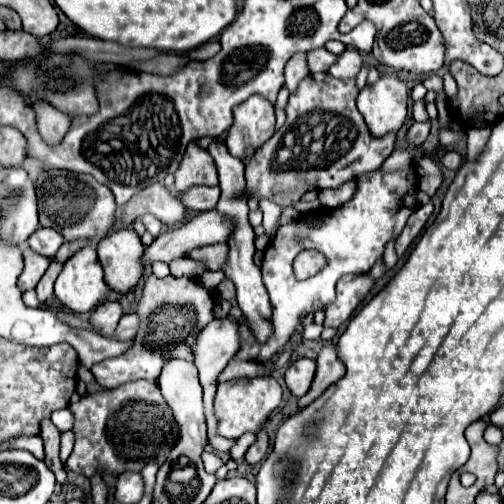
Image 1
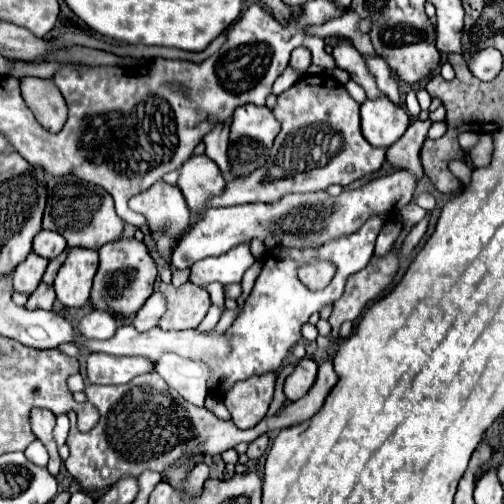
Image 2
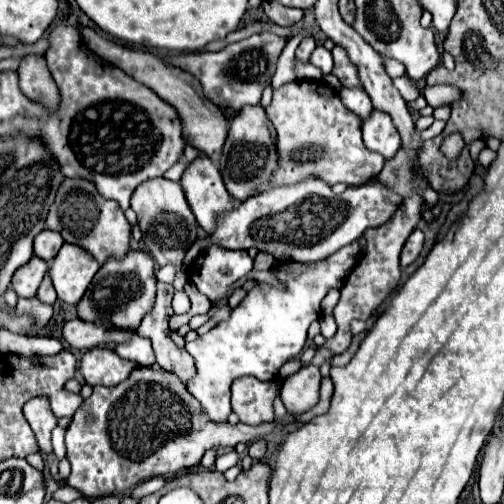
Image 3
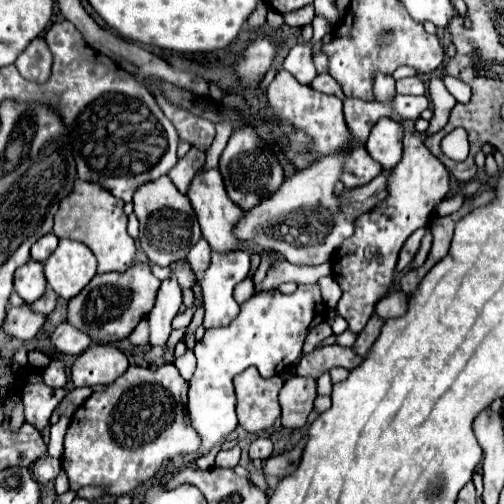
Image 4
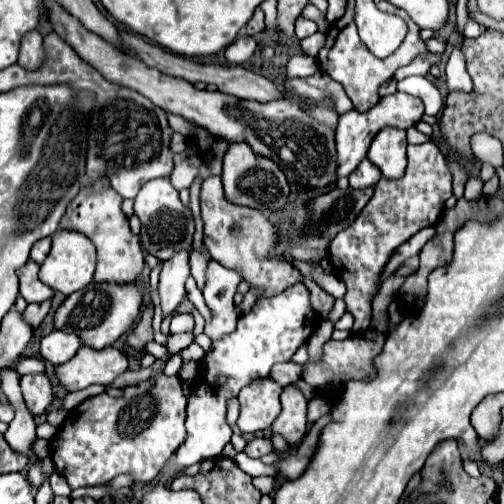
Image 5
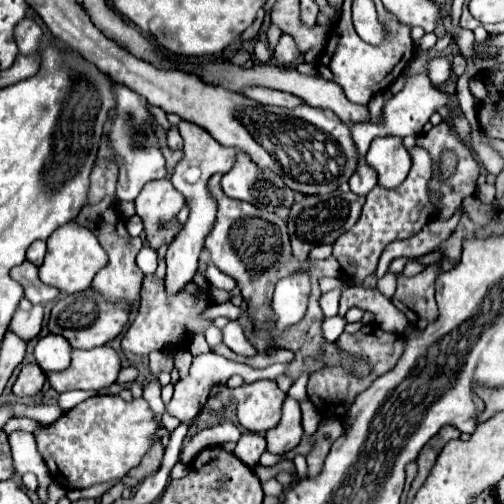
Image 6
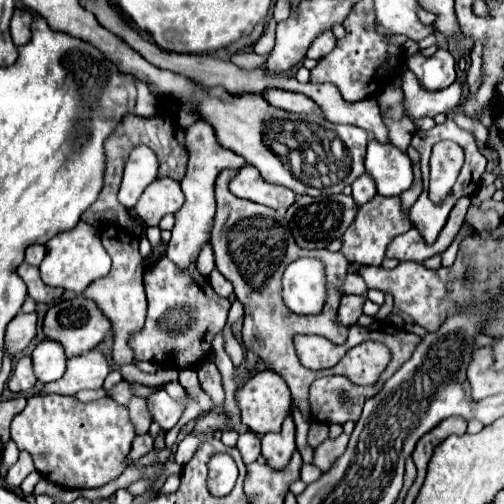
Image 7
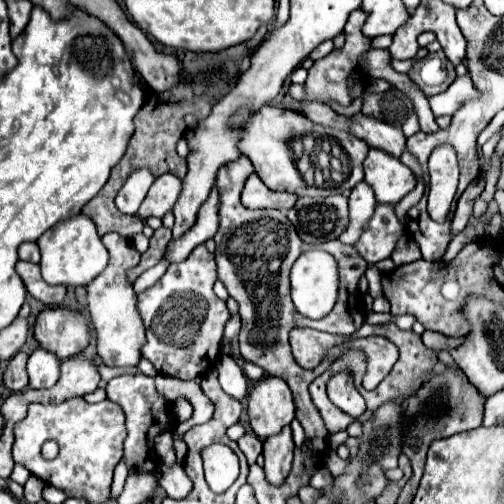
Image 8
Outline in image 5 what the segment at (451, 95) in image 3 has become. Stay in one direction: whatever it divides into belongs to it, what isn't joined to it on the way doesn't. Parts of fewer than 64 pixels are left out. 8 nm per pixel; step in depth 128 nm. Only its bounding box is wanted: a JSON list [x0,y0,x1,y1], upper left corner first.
[446,48,472,92]

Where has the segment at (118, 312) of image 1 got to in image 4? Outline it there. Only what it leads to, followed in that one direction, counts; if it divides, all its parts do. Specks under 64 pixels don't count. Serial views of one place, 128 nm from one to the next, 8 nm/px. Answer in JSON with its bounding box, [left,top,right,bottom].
[50,316,150,356]

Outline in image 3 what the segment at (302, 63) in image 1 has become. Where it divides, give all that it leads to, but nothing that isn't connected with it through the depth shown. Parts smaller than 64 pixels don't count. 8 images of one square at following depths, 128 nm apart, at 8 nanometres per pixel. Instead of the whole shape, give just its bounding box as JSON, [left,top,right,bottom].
[296,36,316,60]

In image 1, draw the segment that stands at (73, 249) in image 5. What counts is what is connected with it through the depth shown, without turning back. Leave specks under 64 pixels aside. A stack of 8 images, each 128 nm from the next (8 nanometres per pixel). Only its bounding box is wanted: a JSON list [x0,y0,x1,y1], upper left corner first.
[54,250,108,312]

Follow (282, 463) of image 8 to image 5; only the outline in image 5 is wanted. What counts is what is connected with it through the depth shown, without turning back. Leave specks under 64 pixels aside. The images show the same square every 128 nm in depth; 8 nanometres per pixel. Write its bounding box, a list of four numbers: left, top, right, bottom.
[270,386,308,446]

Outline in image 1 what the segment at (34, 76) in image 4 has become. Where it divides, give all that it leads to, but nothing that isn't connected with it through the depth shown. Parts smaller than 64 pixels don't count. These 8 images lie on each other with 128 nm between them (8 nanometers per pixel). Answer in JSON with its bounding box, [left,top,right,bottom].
[34,104,70,144]

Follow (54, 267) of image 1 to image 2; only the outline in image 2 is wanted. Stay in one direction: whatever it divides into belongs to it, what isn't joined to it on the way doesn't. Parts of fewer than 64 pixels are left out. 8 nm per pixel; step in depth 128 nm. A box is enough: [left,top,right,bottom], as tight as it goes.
[26,284,56,310]

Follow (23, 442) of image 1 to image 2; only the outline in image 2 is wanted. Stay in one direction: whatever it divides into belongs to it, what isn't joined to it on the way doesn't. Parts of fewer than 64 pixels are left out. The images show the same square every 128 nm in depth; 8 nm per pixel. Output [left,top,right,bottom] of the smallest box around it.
[26,440,48,466]

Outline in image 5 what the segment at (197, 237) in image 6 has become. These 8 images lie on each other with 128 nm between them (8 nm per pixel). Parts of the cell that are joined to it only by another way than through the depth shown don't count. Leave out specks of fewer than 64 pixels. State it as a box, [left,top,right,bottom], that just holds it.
[158,130,228,316]

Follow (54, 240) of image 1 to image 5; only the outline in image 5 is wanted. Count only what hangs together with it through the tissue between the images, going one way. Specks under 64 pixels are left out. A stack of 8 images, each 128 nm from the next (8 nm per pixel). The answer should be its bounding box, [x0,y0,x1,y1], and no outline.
[30,238,50,264]

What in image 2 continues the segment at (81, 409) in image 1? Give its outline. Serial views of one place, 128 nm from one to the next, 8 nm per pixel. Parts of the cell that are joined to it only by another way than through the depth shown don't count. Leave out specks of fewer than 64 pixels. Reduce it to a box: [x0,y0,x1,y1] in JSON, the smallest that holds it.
[64,362,338,492]

